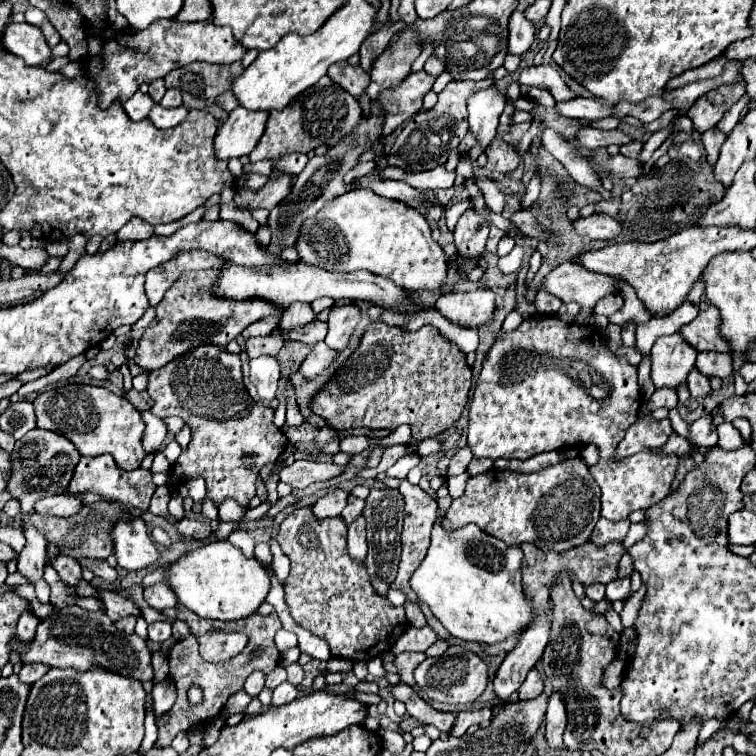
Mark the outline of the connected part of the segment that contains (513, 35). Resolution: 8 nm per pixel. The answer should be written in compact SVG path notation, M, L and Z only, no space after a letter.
M514 11L508 21L508 51L514 55L526 53L534 43L534 25L524 17L522 11Z

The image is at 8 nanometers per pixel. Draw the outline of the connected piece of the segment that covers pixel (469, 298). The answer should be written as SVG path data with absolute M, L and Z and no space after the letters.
M478 289L472 293L446 293L434 305L450 323L468 329L482 329L492 321L496 303L490 289Z

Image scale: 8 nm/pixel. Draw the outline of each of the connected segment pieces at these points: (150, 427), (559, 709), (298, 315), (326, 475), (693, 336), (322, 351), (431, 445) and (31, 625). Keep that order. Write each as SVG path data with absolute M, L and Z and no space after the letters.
M140 411L140 417L146 423L146 431L144 431L144 451L146 453L156 453L166 437L166 425L162 423L162 419L154 417L150 411Z
M552 693L548 699L548 711L546 711L546 741L548 747L554 751L566 749L562 741L562 733L566 727L566 711L562 697L558 693Z
M292 303L286 307L284 311L284 325L282 325L282 319L280 319L280 327L284 331L292 331L296 327L304 327L306 323L310 323L316 315L312 313L310 305L308 303Z
M294 461L290 467L280 471L280 481L290 483L296 489L304 489L316 481L326 481L334 475L340 475L344 467L334 463L318 463L318 461Z
M708 307L698 313L692 323L680 327L680 335L696 349L696 351L728 351L728 343L718 335L720 313L716 307Z
M320 341L320 343L316 343L310 349L310 353L306 355L306 359L300 363L298 373L302 377L306 377L308 381L312 381L318 375L322 375L326 371L326 367L336 361L336 357L338 357L338 351L332 349L332 347L328 347L324 341Z
M430 439L430 441L422 441L422 443L412 443L412 447L420 455L432 455L432 453L438 453L442 449L442 443L436 439Z
M32 609L24 611L24 615L20 615L16 635L18 635L22 641L32 641L34 633L36 633L36 625L38 625L38 621L40 621L40 619L34 615Z

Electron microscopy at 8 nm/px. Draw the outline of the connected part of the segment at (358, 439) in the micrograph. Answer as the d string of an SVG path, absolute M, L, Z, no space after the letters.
M347 436L340 443L340 451L356 455L368 449L372 444L372 438L366 436Z

